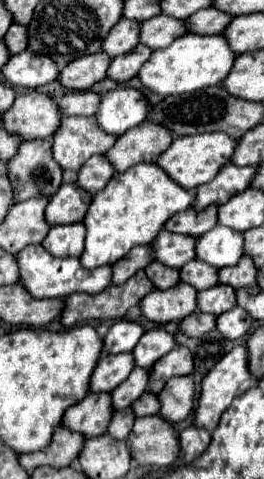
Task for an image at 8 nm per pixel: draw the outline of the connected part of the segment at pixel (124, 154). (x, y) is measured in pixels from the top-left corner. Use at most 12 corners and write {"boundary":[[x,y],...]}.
{"boundary":[[143,121],[105,155],[117,171],[157,161],[171,141],[165,127]]}

